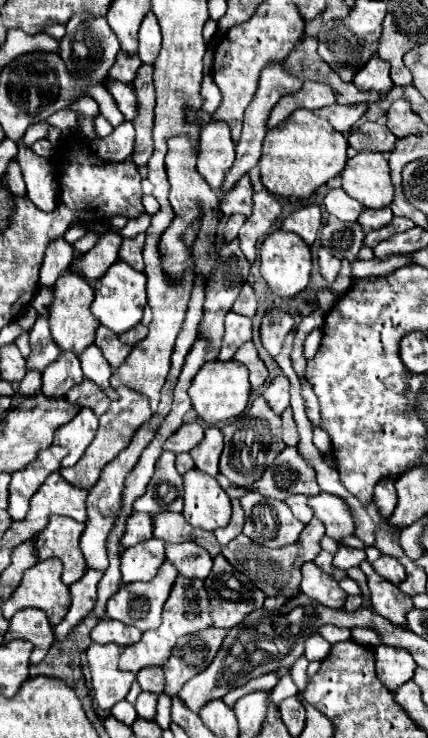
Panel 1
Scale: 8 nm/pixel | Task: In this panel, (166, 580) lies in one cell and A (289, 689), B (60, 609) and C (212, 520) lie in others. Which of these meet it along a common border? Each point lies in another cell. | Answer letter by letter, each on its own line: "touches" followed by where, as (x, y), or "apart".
A: apart
B: apart
C: apart

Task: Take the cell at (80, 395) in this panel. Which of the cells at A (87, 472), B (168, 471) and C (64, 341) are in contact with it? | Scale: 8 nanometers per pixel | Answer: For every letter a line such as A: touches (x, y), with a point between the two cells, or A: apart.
A: touches (106, 409)
B: apart
C: apart

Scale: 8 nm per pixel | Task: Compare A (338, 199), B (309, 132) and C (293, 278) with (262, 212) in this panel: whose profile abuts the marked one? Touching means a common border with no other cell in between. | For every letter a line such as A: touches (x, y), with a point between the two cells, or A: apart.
A: apart
B: touches (272, 193)
C: touches (261, 241)

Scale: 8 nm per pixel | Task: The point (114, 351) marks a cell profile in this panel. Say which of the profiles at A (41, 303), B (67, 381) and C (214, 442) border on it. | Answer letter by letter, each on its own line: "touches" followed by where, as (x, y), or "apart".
A: apart
B: apart
C: apart

